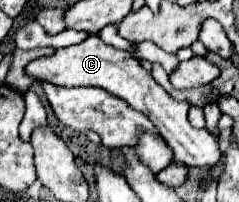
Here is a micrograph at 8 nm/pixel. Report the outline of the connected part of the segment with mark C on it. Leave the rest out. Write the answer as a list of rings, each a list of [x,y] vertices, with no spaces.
[[[91,35],[79,45],[57,49],[55,55],[51,57],[33,61],[27,67],[27,73],[37,77],[37,81],[49,81],[55,85],[65,85],[65,87],[73,87],[73,85],[101,87],[107,93],[127,101],[133,109],[145,113],[151,119],[151,123],[159,129],[163,139],[173,149],[175,161],[181,161],[189,167],[215,167],[221,161],[218,137],[205,129],[191,127],[191,123],[187,121],[187,111],[191,105],[185,101],[171,99],[165,93],[165,89],[151,77],[151,73],[145,71],[139,65],[139,61],[135,61],[135,57],[131,57],[131,53],[103,43],[97,35]]]

